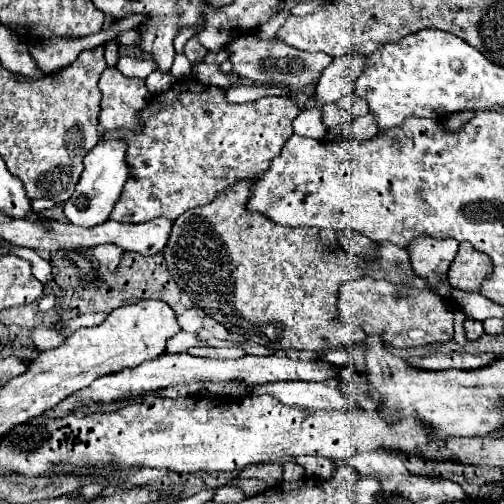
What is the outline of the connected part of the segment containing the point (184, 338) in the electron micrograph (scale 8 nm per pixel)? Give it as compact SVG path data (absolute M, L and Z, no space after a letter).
M178 331L178 335L170 337L168 345L166 345L166 351L168 353L180 353L180 351L186 351L188 347L194 347L194 345L210 345L210 347L232 347L234 343L232 341L220 341L220 339L202 339L198 333L188 333L188 331Z

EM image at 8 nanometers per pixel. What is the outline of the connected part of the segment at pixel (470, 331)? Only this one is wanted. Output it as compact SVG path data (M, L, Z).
M472 319L464 321L464 329L468 340L473 341L482 336L485 331L482 322Z

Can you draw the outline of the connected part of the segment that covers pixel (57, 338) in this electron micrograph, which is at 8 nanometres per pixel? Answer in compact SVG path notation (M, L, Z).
M35 328L32 330L31 338L36 349L40 352L58 347L66 340L66 337L63 336L63 333L54 328Z

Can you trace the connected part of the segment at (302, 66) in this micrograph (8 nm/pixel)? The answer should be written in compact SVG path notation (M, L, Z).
M254 33L244 35L234 43L228 43L226 51L230 53L230 63L234 67L232 73L236 73L240 79L246 79L248 83L254 83L254 85L280 85L292 93L298 93L308 85L316 85L322 71L332 63L332 57L326 53L300 51L296 47L286 45L282 39L276 39L276 37L262 39Z

